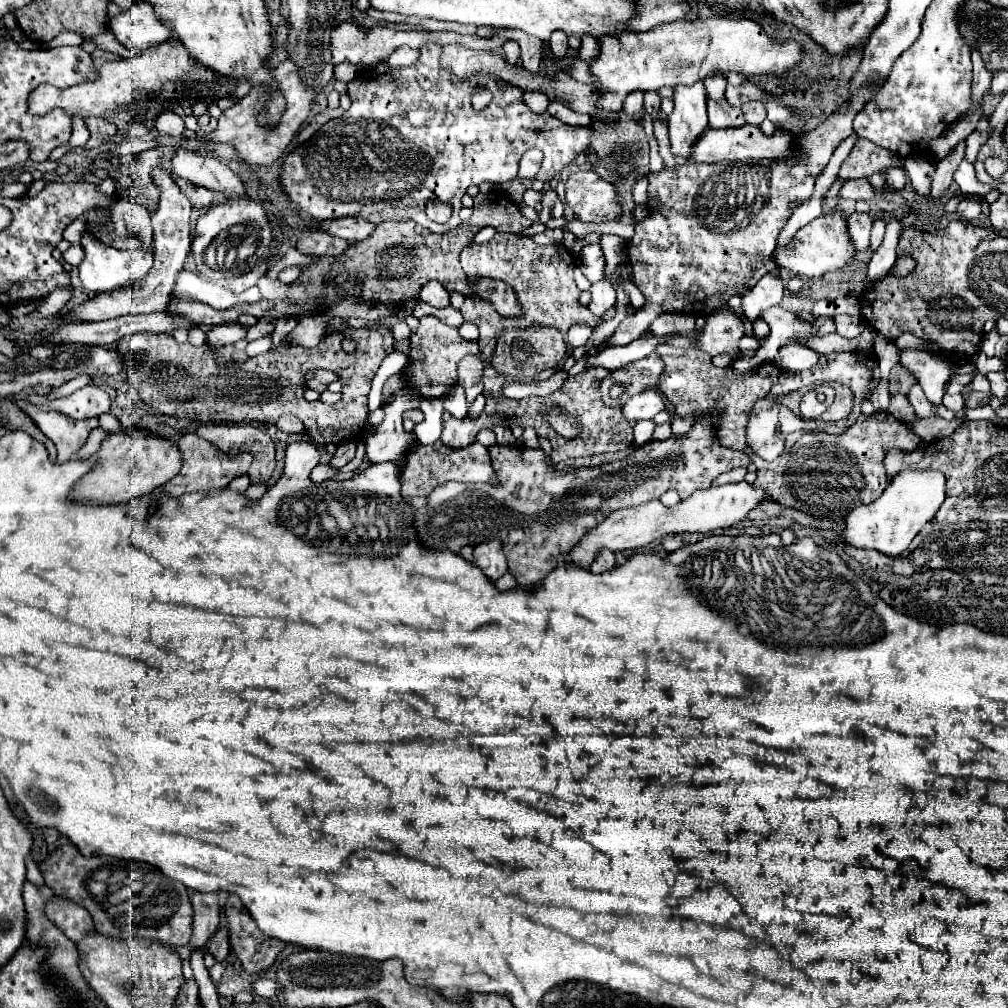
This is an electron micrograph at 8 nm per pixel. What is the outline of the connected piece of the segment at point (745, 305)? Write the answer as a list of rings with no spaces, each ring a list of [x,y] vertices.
[[[766,273],[748,293],[742,295],[742,305],[740,305],[738,311],[732,309],[726,303],[726,305],[720,305],[720,307],[706,309],[704,315],[716,313],[716,311],[732,311],[732,313],[744,315],[748,319],[756,319],[762,309],[768,309],[772,305],[778,305],[782,301],[782,297],[784,297],[784,279],[780,275]]]

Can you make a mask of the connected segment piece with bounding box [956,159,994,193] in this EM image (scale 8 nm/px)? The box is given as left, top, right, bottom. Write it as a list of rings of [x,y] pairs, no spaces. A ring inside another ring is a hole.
[[[962,159],[962,163],[956,169],[956,185],[960,187],[962,193],[990,193],[994,187],[992,185],[982,185],[976,175],[972,163]]]

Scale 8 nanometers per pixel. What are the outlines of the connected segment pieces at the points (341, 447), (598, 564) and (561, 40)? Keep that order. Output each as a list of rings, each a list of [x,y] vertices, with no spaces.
[[[345,441],[337,446],[334,457],[330,459],[332,467],[344,467],[346,463],[350,463],[356,454],[356,443],[354,441]]]
[[[602,551],[602,553],[594,559],[594,563],[590,565],[590,571],[592,571],[592,573],[604,573],[604,571],[610,571],[612,567],[616,567],[616,565],[618,565],[616,555],[614,555],[612,551]]]
[[[556,31],[550,37],[550,49],[556,57],[564,57],[568,51],[568,35],[564,31]]]

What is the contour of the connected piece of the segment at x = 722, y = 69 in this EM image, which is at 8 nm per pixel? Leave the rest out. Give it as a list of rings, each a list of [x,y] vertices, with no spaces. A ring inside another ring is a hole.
[[[698,19],[692,23],[672,21],[650,31],[626,31],[600,39],[600,55],[590,63],[590,71],[600,79],[600,109],[620,111],[628,93],[658,91],[660,87],[676,87],[680,83],[696,83],[712,73],[744,73],[782,77],[802,61],[804,49],[798,41],[776,41],[752,19]]]

